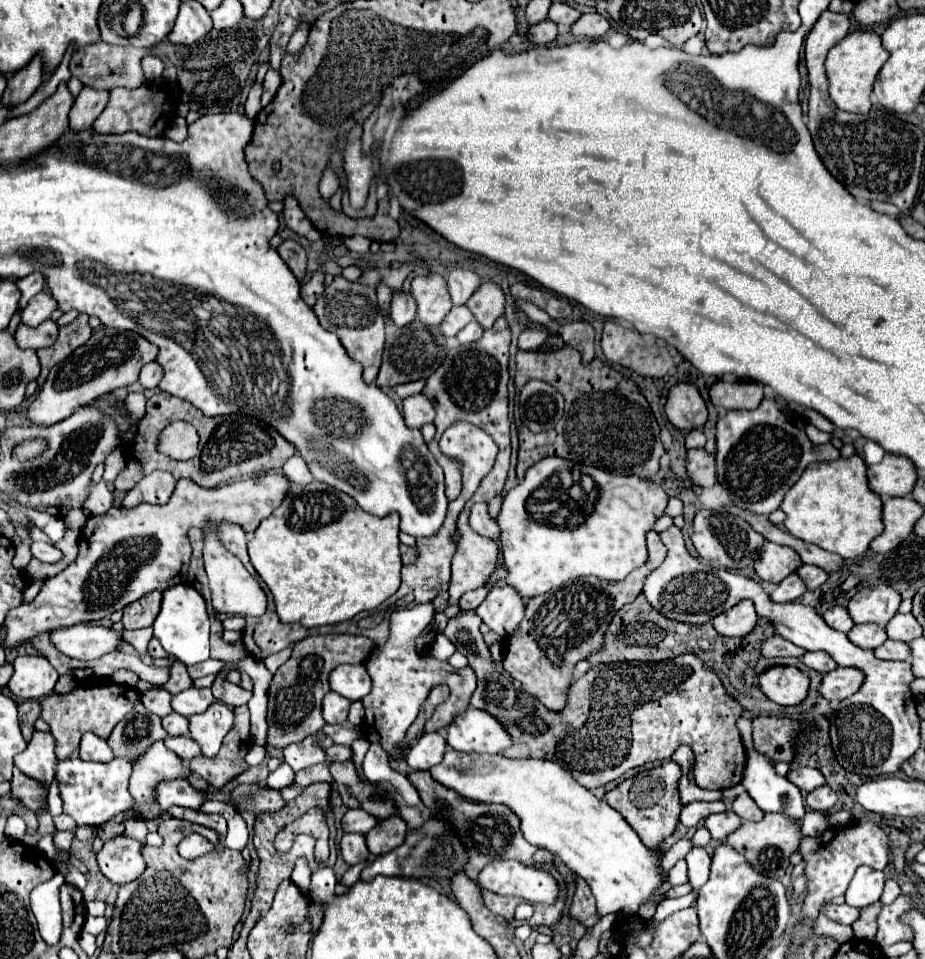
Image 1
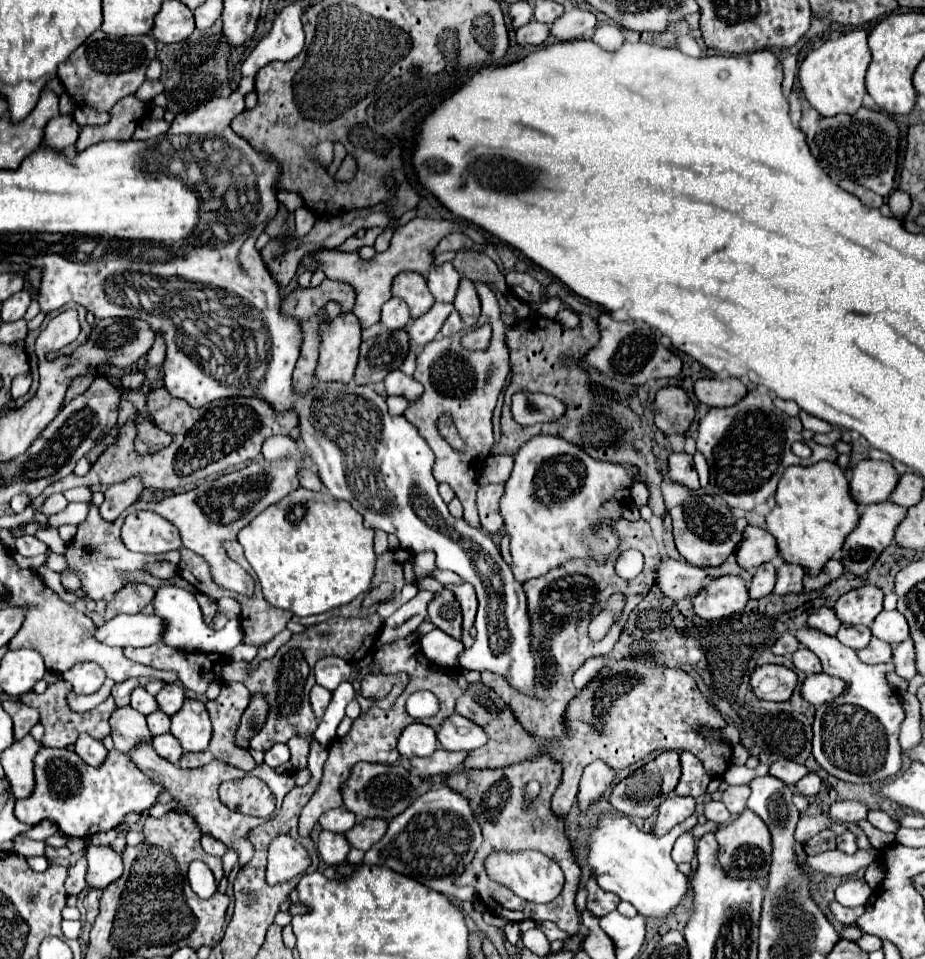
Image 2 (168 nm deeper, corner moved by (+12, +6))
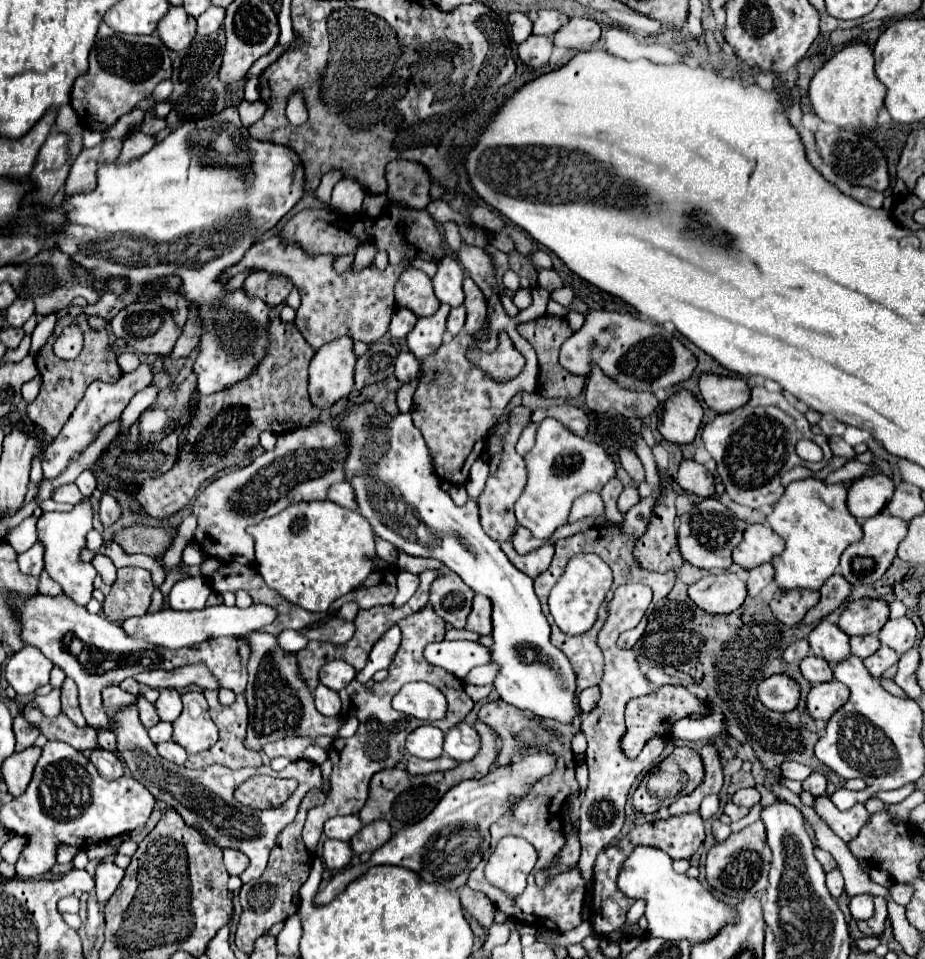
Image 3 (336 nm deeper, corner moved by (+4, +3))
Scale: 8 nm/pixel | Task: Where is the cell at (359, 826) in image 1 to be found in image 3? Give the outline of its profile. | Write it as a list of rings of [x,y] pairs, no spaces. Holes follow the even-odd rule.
[[[344,815],[344,817],[332,817],[324,825],[324,833],[330,839],[350,841],[362,827],[362,821],[358,815]]]

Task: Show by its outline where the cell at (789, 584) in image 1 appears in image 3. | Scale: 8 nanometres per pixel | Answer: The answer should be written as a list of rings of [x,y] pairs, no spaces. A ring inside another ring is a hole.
[[[764,563],[764,565],[756,567],[756,569],[750,569],[750,577],[748,577],[748,583],[746,583],[748,585],[748,593],[752,597],[760,595],[762,589],[766,589],[772,581],[774,581],[774,567],[772,567],[772,563]]]

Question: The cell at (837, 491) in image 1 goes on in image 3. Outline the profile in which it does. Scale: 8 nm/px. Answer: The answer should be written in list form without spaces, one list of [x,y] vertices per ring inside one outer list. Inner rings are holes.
[[[816,477],[792,481],[774,511],[768,515],[770,529],[784,539],[782,555],[772,559],[776,569],[776,583],[782,589],[820,589],[822,583],[836,573],[842,551],[860,541],[862,527],[846,507],[844,483],[826,483]]]

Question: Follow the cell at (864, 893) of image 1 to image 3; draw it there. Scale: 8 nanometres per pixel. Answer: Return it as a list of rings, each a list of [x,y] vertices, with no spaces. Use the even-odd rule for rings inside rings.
[[[864,893],[864,895],[856,895],[850,899],[850,913],[854,919],[868,919],[874,913],[874,905],[872,905],[872,895]]]

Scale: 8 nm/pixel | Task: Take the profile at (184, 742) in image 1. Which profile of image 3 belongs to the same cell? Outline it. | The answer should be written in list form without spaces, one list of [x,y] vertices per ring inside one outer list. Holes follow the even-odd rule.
[[[174,739],[172,741],[166,741],[166,743],[160,743],[156,745],[158,747],[158,753],[166,759],[166,761],[172,761],[176,765],[184,765],[184,761],[188,759],[188,753],[184,751],[182,745],[178,745]]]

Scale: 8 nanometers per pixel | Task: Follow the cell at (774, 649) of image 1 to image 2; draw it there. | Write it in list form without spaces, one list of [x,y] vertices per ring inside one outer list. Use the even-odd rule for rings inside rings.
[[[788,632],[788,634],[784,634],[784,636],[772,646],[772,652],[774,652],[774,654],[792,654],[792,652],[796,652],[800,646],[802,646],[802,644],[796,640],[796,636],[794,636],[792,632]]]

